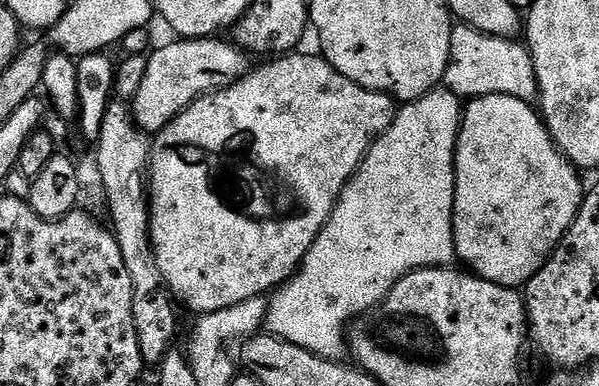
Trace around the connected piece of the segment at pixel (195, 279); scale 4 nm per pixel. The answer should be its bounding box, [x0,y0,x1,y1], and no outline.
[147,53,395,316]

